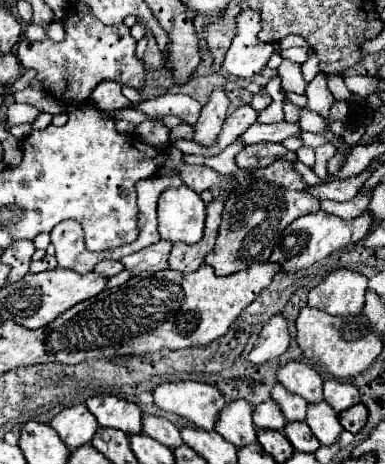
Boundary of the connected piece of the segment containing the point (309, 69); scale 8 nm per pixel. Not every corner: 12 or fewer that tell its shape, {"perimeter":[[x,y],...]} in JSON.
{"perimeter":[[309,55],[301,67],[303,79],[309,83],[319,73],[317,55]]}

